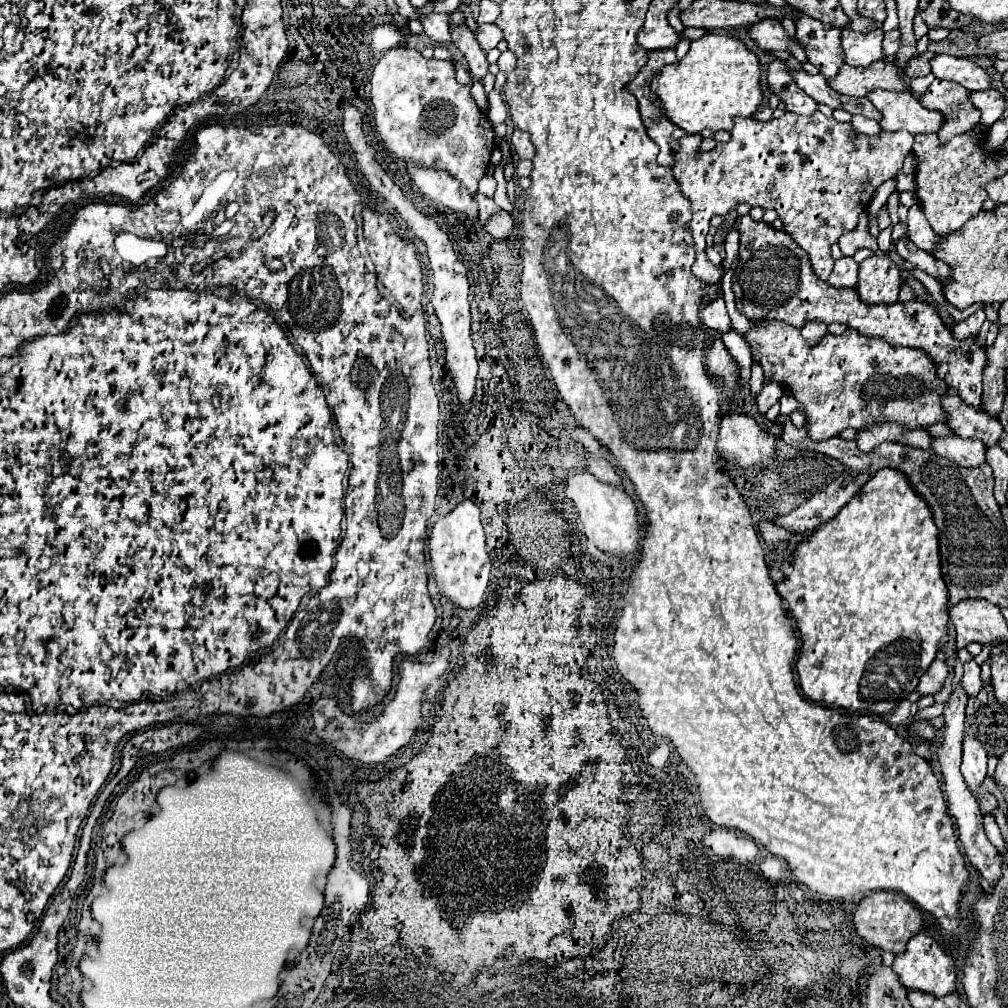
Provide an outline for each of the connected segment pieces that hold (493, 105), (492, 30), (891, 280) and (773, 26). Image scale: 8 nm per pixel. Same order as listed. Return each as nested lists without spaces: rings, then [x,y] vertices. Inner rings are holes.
[[[496,89],[488,95],[488,101],[490,101],[488,119],[490,119],[490,123],[492,123],[494,127],[498,127],[500,123],[506,121],[506,117],[508,117],[508,109],[506,109],[506,105],[504,105],[504,101],[502,101],[502,95],[500,95]]]
[[[494,23],[480,25],[474,33],[476,33],[478,43],[484,47],[484,51],[496,49],[496,45],[502,41],[502,29],[498,25],[494,25]]]
[[[868,257],[860,263],[856,287],[864,303],[896,303],[900,291],[900,267],[888,257]]]
[[[766,17],[760,23],[750,27],[750,35],[758,47],[766,51],[786,51],[790,43],[798,43],[796,37],[790,37],[778,19]]]

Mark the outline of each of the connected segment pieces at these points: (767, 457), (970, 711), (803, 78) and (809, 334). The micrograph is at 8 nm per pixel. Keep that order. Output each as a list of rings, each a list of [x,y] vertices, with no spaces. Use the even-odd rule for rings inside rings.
[[[728,415],[720,423],[718,453],[738,467],[774,463],[776,437],[762,431],[748,415]]]
[[[982,689],[978,695],[968,697],[968,705],[966,705],[966,717],[974,715],[974,713],[976,713],[980,707],[984,707],[984,705],[986,705],[986,701],[988,701],[988,693],[986,693],[986,689]]]
[[[792,71],[794,75],[794,81],[798,83],[800,89],[804,89],[812,99],[816,99],[818,103],[824,103],[824,105],[830,105],[832,109],[842,109],[842,103],[840,103],[840,95],[830,89],[830,85],[826,83],[826,79],[822,79],[822,75],[808,75],[806,71]]]
[[[808,323],[806,327],[800,329],[800,333],[808,343],[818,343],[818,339],[822,339],[828,333],[826,327],[828,327],[826,323]]]

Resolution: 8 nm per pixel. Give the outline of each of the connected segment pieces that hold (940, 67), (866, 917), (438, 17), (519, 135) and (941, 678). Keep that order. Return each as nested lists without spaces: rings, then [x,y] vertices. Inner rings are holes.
[[[940,53],[932,59],[930,65],[932,65],[934,77],[962,83],[970,91],[984,91],[992,85],[992,77],[988,75],[986,69],[982,69],[962,57],[952,57],[952,55]]]
[[[874,891],[868,897],[864,897],[854,911],[854,925],[858,935],[862,935],[868,943],[892,953],[902,953],[910,937],[924,929],[920,909],[906,901],[902,895],[890,891]]]
[[[430,13],[426,15],[424,19],[420,19],[422,25],[424,25],[424,33],[442,43],[442,45],[450,45],[452,43],[452,37],[450,37],[450,25],[448,25],[448,15],[444,13]]]
[[[514,129],[510,145],[512,145],[512,151],[516,153],[516,157],[520,157],[520,159],[532,159],[536,153],[530,137],[526,135],[526,131],[520,131],[520,129]]]
[[[936,659],[936,661],[926,669],[926,673],[920,677],[918,691],[920,691],[922,695],[928,695],[928,693],[934,695],[936,691],[940,691],[940,689],[944,687],[948,675],[950,675],[950,667],[946,665],[946,661]]]

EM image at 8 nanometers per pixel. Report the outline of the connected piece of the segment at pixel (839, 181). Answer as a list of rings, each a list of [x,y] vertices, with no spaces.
[[[816,111],[810,117],[786,113],[780,119],[770,121],[758,121],[752,117],[736,119],[732,127],[732,139],[728,143],[716,143],[712,151],[698,153],[700,137],[698,135],[686,135],[680,139],[676,151],[678,159],[672,167],[674,179],[680,185],[682,195],[690,199],[692,207],[692,219],[690,219],[690,235],[694,239],[696,249],[696,261],[692,265],[692,273],[702,279],[704,283],[718,283],[722,279],[722,269],[712,265],[706,257],[706,235],[708,235],[708,223],[714,215],[726,215],[732,207],[738,203],[748,203],[752,207],[764,207],[764,209],[776,209],[778,217],[784,221],[784,231],[792,235],[792,239],[808,253],[810,263],[816,271],[816,275],[824,281],[828,281],[828,275],[832,273],[834,259],[830,253],[830,247],[838,241],[838,237],[846,231],[856,229],[858,215],[868,207],[874,191],[880,183],[886,179],[894,179],[896,173],[902,169],[904,159],[912,153],[914,137],[908,131],[896,131],[896,133],[882,133],[878,139],[872,139],[868,135],[858,133],[858,137],[850,137],[852,127],[848,123],[838,123],[832,117],[824,117],[820,111]]]

